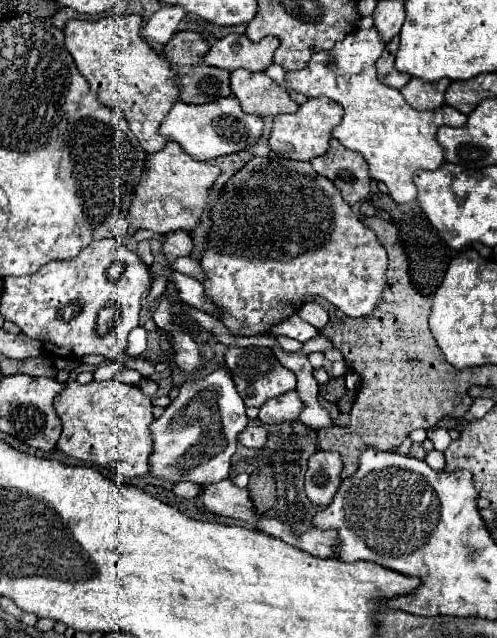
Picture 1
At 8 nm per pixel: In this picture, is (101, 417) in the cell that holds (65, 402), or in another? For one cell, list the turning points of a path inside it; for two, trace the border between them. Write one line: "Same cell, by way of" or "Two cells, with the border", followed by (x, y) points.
Same cell, by way of (79, 403)

